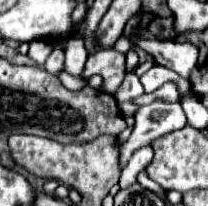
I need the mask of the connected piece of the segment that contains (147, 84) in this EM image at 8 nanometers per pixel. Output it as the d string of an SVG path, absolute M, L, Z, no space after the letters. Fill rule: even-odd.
M153 66L153 68L149 68L149 70L141 76L141 84L143 84L145 92L155 92L155 90L161 88L165 82L173 82L173 84L177 86L179 98L191 94L191 92L189 92L189 86L185 84L185 80L183 80L177 72L165 68L165 66Z

